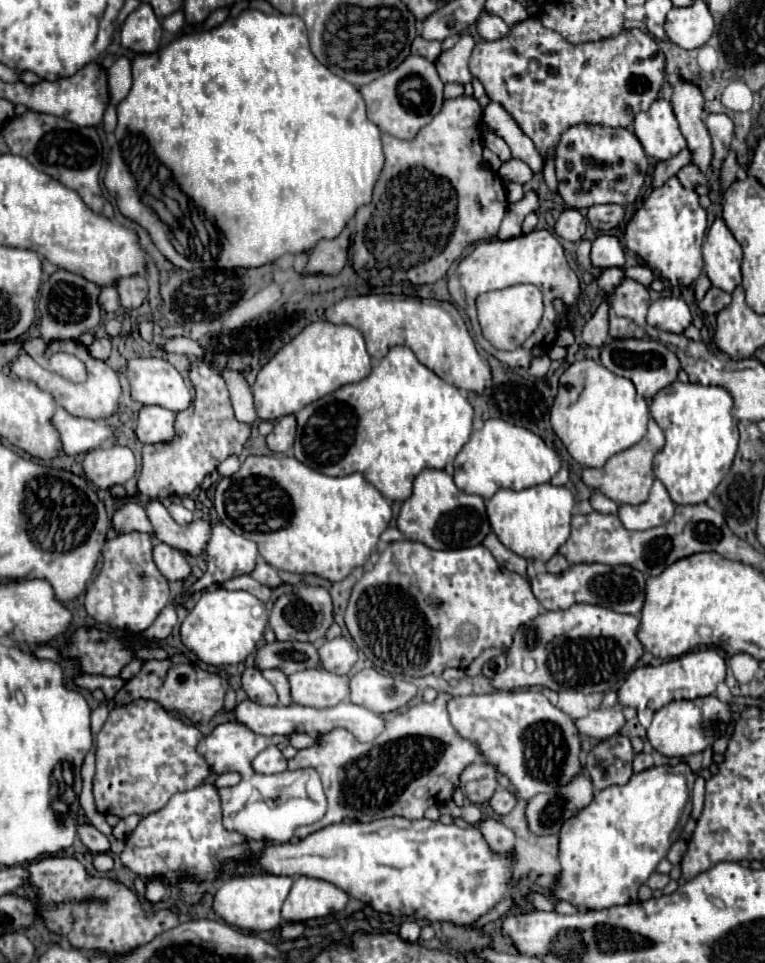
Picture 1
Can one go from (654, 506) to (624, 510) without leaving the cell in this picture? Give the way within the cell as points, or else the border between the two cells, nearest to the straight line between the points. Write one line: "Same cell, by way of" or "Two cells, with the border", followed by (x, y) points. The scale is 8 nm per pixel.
Same cell, by way of (640, 520)

